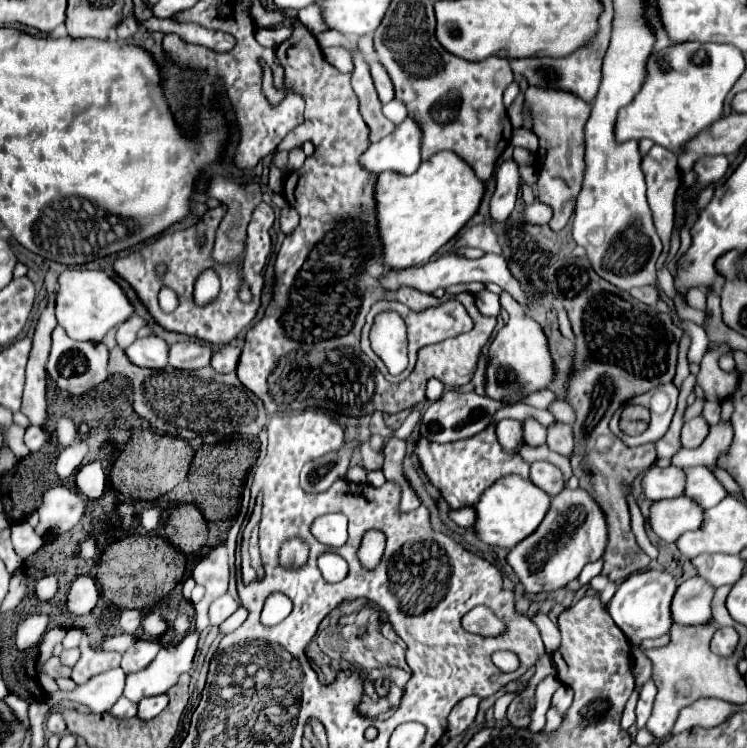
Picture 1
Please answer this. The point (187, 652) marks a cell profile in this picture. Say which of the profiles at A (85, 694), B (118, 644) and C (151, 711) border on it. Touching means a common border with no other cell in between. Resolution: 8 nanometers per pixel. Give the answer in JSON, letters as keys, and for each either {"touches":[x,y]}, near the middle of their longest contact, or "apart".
{"A":{"touches":[124,685]},"B":"apart","C":{"touches":[150,696]}}

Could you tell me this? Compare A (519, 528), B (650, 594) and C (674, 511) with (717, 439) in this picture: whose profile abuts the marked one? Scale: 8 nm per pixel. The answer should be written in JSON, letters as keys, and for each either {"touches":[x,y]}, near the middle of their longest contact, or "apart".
{"A":"apart","B":"apart","C":"apart"}

